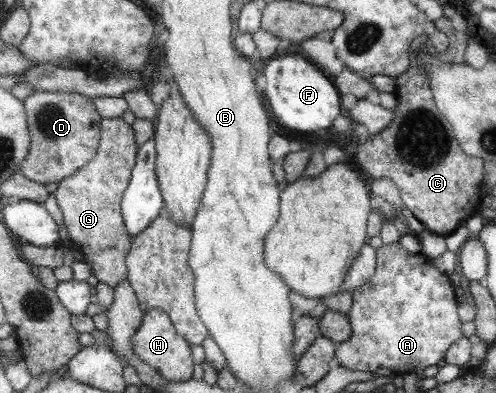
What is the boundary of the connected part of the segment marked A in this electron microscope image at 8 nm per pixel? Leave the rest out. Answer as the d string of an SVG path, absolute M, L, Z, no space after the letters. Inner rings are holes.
M399 241L382 244L376 253L378 261L374 275L366 284L352 292L353 305L347 317L353 333L348 341L337 345L336 358L341 367L353 372L374 372L384 368L390 369L393 375L403 375L436 366L444 360L452 343L462 337L457 293L454 293L450 279L446 277L446 273L440 273L433 259L405 250Z

